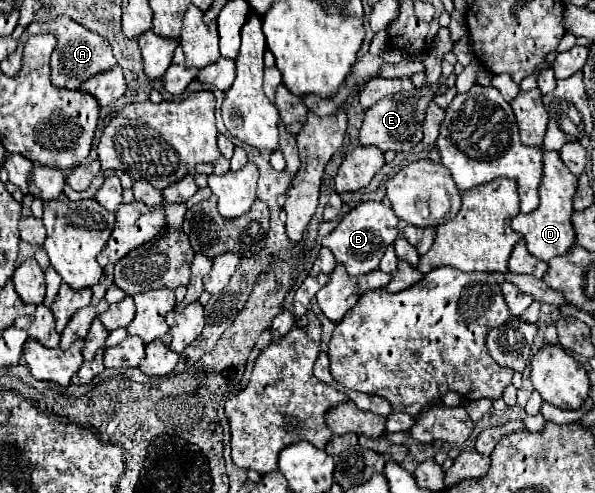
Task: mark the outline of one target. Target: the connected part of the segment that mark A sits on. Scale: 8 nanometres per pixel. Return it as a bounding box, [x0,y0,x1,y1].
[20,16,116,90]

